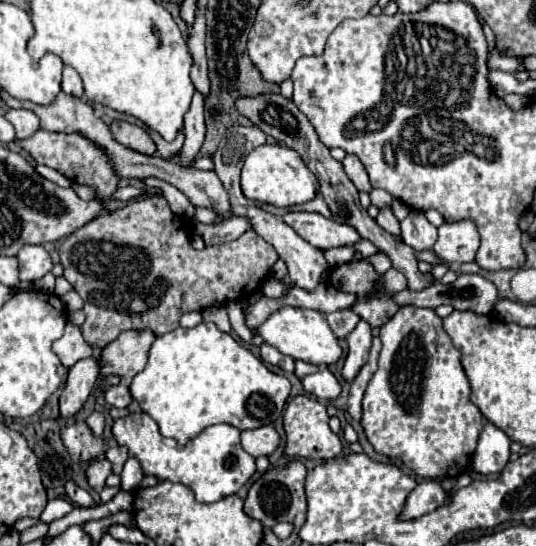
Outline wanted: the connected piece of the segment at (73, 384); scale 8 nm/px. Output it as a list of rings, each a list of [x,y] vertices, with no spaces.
[[[81,359],[69,369],[65,389],[59,397],[59,415],[73,417],[91,395],[95,381],[99,377],[99,363],[95,359]]]

